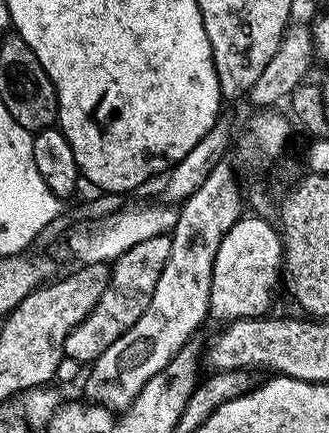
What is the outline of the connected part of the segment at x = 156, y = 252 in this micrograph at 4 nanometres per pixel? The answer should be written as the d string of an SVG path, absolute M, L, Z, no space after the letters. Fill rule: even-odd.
M161 233L152 239L144 239L144 243L136 243L136 247L128 247L128 251L113 262L100 303L96 303L90 314L70 332L68 339L64 339L64 351L69 360L92 363L104 355L104 351L108 351L108 347L112 347L112 343L116 343L116 339L120 339L120 335L140 319L140 315L144 315L144 307L148 307L152 291L156 291L160 271L164 271L164 263L168 263L169 250L169 236Z

